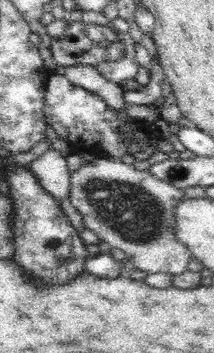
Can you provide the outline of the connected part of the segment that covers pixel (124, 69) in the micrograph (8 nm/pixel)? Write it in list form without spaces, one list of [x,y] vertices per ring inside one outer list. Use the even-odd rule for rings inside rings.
[[[118,33],[125,44],[125,54],[119,60],[103,61],[96,64],[99,74],[107,83],[119,86],[122,80],[135,79],[139,72],[139,63],[135,59],[135,41],[129,33]]]

